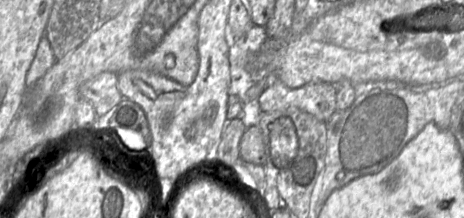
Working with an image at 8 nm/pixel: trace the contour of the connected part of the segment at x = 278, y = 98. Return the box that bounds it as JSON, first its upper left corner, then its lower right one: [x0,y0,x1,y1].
[257,80,336,122]

